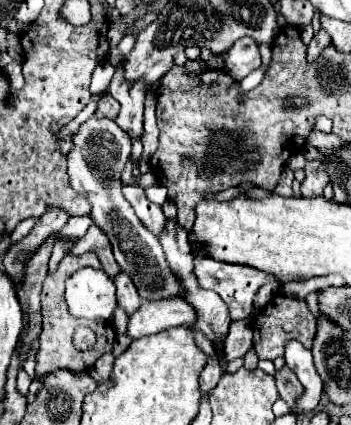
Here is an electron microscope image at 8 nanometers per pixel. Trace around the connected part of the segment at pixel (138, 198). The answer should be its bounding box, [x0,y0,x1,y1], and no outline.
[122,186,166,240]

